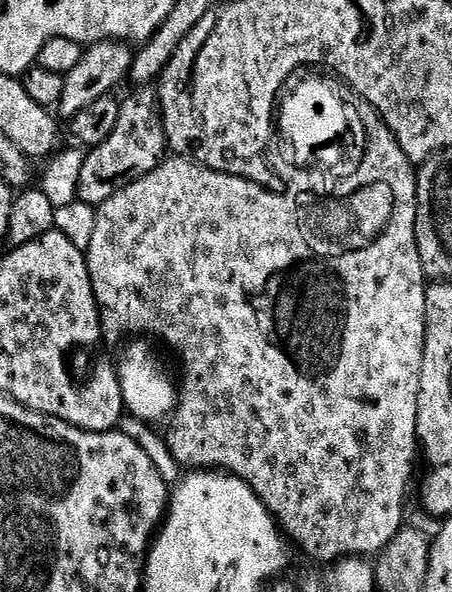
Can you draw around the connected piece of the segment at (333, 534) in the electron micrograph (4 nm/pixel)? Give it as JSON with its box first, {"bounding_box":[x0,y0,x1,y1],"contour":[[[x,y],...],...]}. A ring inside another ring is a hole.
{"bounding_box":[85,107,428,565],"contour":[[[369,107],[369,109],[368,109],[368,110],[367,110],[367,127],[368,127],[368,128],[369,128],[369,131],[370,131],[370,136],[372,136],[372,144],[373,144],[373,146],[372,146],[372,147],[370,147],[370,151],[369,151],[369,154],[370,154],[370,155],[372,155],[372,156],[373,156],[373,158],[372,158],[372,160],[373,160],[373,163],[368,163],[368,166],[366,166],[366,167],[365,167],[365,169],[374,169],[374,171],[382,171],[382,175],[386,175],[386,179],[392,179],[392,185],[390,185],[390,183],[386,183],[386,181],[366,181],[366,191],[362,191],[362,195],[354,195],[354,199],[344,199],[344,221],[346,221],[346,223],[344,223],[344,229],[378,229],[378,231],[380,231],[380,229],[382,229],[382,227],[384,227],[384,223],[386,223],[386,221],[388,221],[388,215],[390,215],[390,207],[392,207],[392,199],[390,199],[390,197],[392,197],[392,195],[390,195],[390,191],[396,191],[396,197],[398,197],[398,207],[396,207],[396,213],[398,213],[398,215],[396,215],[396,217],[394,217],[394,219],[398,219],[398,231],[382,231],[382,233],[380,233],[380,235],[378,235],[378,237],[374,237],[374,235],[372,235],[372,239],[368,239],[368,241],[366,241],[366,243],[364,243],[364,245],[360,245],[360,247],[350,247],[350,249],[346,249],[346,251],[342,251],[342,253],[338,253],[338,255],[326,255],[326,253],[320,253],[320,251],[318,251],[318,249],[314,249],[314,247],[312,247],[312,245],[310,245],[310,241],[308,241],[308,237],[306,237],[306,235],[300,235],[300,233],[298,233],[298,223],[296,223],[296,217],[292,217],[292,205],[288,205],[288,197],[287,197],[287,196],[286,196],[286,194],[285,194],[285,193],[283,193],[283,192],[282,192],[282,191],[269,191],[269,190],[268,190],[268,188],[267,188],[267,187],[261,187],[261,186],[260,186],[260,185],[256,185],[256,184],[255,184],[255,183],[253,183],[253,182],[252,182],[252,181],[248,181],[248,180],[247,180],[247,179],[245,179],[245,178],[244,178],[244,177],[236,177],[236,176],[235,176],[235,175],[229,175],[229,174],[228,174],[228,173],[220,173],[220,172],[219,172],[219,171],[214,171],[214,170],[213,170],[213,169],[212,169],[212,168],[211,168],[211,167],[203,167],[203,166],[202,166],[202,164],[201,164],[201,163],[196,163],[196,162],[194,162],[194,160],[193,160],[193,159],[187,159],[187,158],[185,158],[185,157],[167,157],[167,158],[165,158],[165,159],[163,159],[163,160],[162,160],[162,164],[161,164],[161,165],[160,165],[160,166],[159,166],[159,167],[157,167],[157,168],[156,168],[156,169],[152,169],[152,173],[148,173],[148,174],[147,174],[147,175],[145,175],[145,176],[144,176],[144,177],[140,177],[140,181],[132,181],[132,185],[128,185],[128,186],[127,186],[127,187],[125,187],[125,188],[124,188],[124,189],[120,189],[120,190],[119,190],[119,191],[118,191],[118,192],[117,192],[117,193],[116,193],[116,194],[114,194],[114,195],[113,195],[113,196],[112,196],[112,197],[108,197],[108,201],[104,201],[104,202],[103,202],[103,203],[102,203],[102,206],[101,206],[101,207],[99,207],[99,208],[97,208],[97,213],[98,213],[98,216],[97,216],[97,217],[96,217],[96,233],[92,233],[92,245],[88,245],[88,249],[87,249],[87,250],[86,250],[86,251],[85,251],[85,253],[86,253],[86,264],[87,264],[87,265],[88,265],[88,273],[89,273],[89,274],[90,274],[90,276],[91,276],[91,277],[92,277],[92,289],[93,289],[93,290],[94,290],[94,296],[95,296],[95,297],[96,297],[96,301],[97,301],[97,302],[98,302],[98,314],[99,314],[99,315],[101,315],[101,316],[102,316],[102,334],[103,334],[103,336],[104,336],[104,339],[105,339],[105,342],[107,342],[107,341],[108,341],[108,342],[110,342],[110,343],[114,343],[114,342],[116,342],[116,341],[117,341],[117,339],[122,339],[122,338],[123,338],[123,339],[122,339],[122,340],[125,340],[125,339],[126,339],[126,338],[127,338],[127,337],[150,337],[150,336],[146,336],[146,335],[155,335],[155,337],[156,337],[156,338],[158,338],[158,339],[163,339],[163,341],[164,341],[164,342],[166,342],[166,343],[167,343],[167,345],[168,345],[168,346],[170,346],[170,347],[171,347],[171,349],[172,349],[172,350],[174,350],[174,351],[175,351],[175,353],[176,353],[176,354],[178,354],[178,359],[179,359],[179,361],[180,361],[180,362],[182,362],[182,383],[181,383],[181,379],[180,379],[180,386],[179,386],[179,387],[178,387],[178,388],[177,388],[177,391],[176,391],[176,406],[175,406],[175,408],[174,408],[174,412],[173,412],[173,414],[172,414],[172,418],[171,418],[171,419],[170,419],[170,420],[169,420],[169,423],[170,423],[170,422],[171,422],[171,423],[170,423],[170,443],[168,443],[168,449],[169,449],[169,450],[170,450],[170,452],[171,452],[171,453],[172,453],[172,457],[174,457],[174,458],[175,458],[175,461],[177,461],[177,462],[178,462],[178,464],[179,464],[179,466],[180,466],[180,467],[181,467],[181,468],[182,468],[182,469],[197,469],[197,470],[199,470],[199,471],[212,471],[212,470],[215,470],[215,471],[221,471],[221,472],[223,472],[223,473],[225,473],[225,474],[227,474],[227,475],[234,475],[234,476],[235,476],[235,477],[236,477],[236,478],[237,478],[237,479],[243,479],[243,481],[244,481],[244,482],[246,482],[246,483],[247,483],[247,485],[249,485],[249,487],[250,487],[250,488],[252,488],[252,489],[253,489],[253,490],[254,490],[254,492],[255,492],[255,493],[256,493],[256,497],[260,497],[260,501],[261,501],[261,502],[262,502],[262,503],[263,503],[263,505],[265,505],[265,507],[266,507],[266,508],[267,508],[267,509],[268,509],[268,510],[269,510],[269,511],[270,511],[270,513],[271,513],[271,515],[273,515],[273,516],[274,516],[274,520],[275,520],[275,521],[276,521],[276,522],[277,522],[277,523],[278,523],[278,525],[279,525],[279,528],[281,528],[281,530],[282,530],[282,531],[283,531],[283,532],[284,532],[284,535],[285,535],[285,538],[286,538],[286,539],[287,539],[287,540],[289,540],[289,542],[290,542],[290,543],[291,543],[291,544],[293,544],[293,546],[294,546],[294,543],[295,543],[295,545],[296,545],[296,546],[298,546],[298,547],[303,547],[303,549],[304,549],[304,550],[306,550],[306,551],[307,551],[307,553],[308,553],[308,554],[310,554],[310,555],[311,555],[311,557],[312,557],[312,558],[314,558],[314,559],[315,559],[315,561],[316,561],[316,562],[318,562],[318,563],[326,563],[326,564],[325,564],[325,565],[333,565],[333,564],[335,564],[335,563],[337,563],[337,562],[338,562],[338,560],[340,560],[340,559],[348,559],[348,558],[351,558],[351,557],[374,557],[374,556],[377,556],[377,554],[378,554],[378,552],[379,552],[379,551],[383,551],[383,550],[384,550],[384,549],[385,549],[385,547],[386,547],[386,546],[387,546],[387,545],[388,545],[388,541],[392,541],[392,537],[396,537],[396,533],[397,533],[397,532],[398,532],[398,531],[399,531],[399,529],[401,529],[401,528],[402,528],[402,526],[403,526],[403,525],[404,525],[404,519],[402,519],[402,506],[404,506],[404,505],[405,505],[405,503],[406,503],[406,490],[408,490],[408,489],[409,489],[409,487],[410,487],[410,477],[411,477],[411,476],[412,476],[412,475],[413,475],[413,473],[414,473],[414,458],[416,458],[416,457],[417,457],[417,458],[419,458],[419,455],[420,455],[420,444],[419,444],[419,441],[418,441],[418,394],[419,394],[419,393],[420,393],[420,373],[421,373],[421,372],[422,372],[422,362],[423,362],[423,361],[424,361],[424,341],[425,341],[425,340],[426,340],[426,289],[427,289],[427,286],[428,286],[428,276],[427,276],[427,273],[426,273],[426,270],[425,270],[425,269],[424,269],[424,265],[423,265],[423,264],[422,264],[422,262],[421,262],[421,261],[420,261],[420,253],[419,253],[419,252],[418,252],[418,246],[417,246],[417,245],[416,245],[416,209],[417,209],[417,208],[418,208],[418,177],[417,177],[417,174],[416,174],[416,167],[415,167],[415,164],[413,164],[413,163],[411,163],[411,161],[410,161],[410,159],[409,159],[409,158],[408,158],[408,156],[407,156],[407,155],[406,155],[406,154],[405,154],[405,153],[404,153],[404,149],[403,149],[403,148],[402,148],[402,146],[401,146],[401,145],[399,145],[399,143],[397,143],[397,141],[396,141],[396,137],[395,137],[395,136],[394,136],[394,138],[392,138],[392,139],[390,139],[390,134],[391,134],[391,132],[390,132],[390,130],[389,130],[389,129],[388,129],[388,125],[387,125],[387,124],[386,124],[386,122],[385,122],[385,121],[383,121],[383,119],[382,119],[382,116],[381,116],[381,115],[379,115],[379,114],[378,114],[378,112],[377,112],[377,111],[375,111],[375,110],[374,110],[374,108],[373,108],[373,107]]]}

